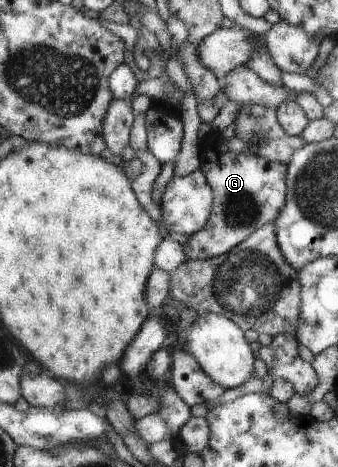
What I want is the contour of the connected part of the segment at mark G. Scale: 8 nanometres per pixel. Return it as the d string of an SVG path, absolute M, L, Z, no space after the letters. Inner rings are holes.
M203 148L201 169L214 190L214 205L207 224L195 234L189 236L183 244L184 251L189 259L210 259L228 253L256 230L262 229L266 224L272 223L281 214L286 205L290 192L288 187L288 166L281 161L274 161L264 156L243 151L236 153L227 148Z

